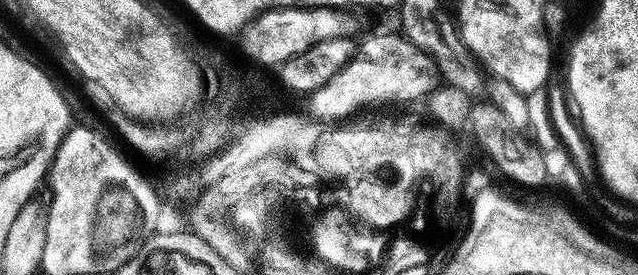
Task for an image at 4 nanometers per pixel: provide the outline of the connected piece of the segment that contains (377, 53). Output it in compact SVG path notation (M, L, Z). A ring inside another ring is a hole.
M400 32L381 33L365 41L365 57L354 56L353 60L330 79L323 87L308 94L308 116L322 123L341 123L352 118L356 109L368 105L385 105L388 101L405 101L408 97L424 98L435 88L435 68L433 58L413 45L408 37ZM350 116L350 117L349 117Z

